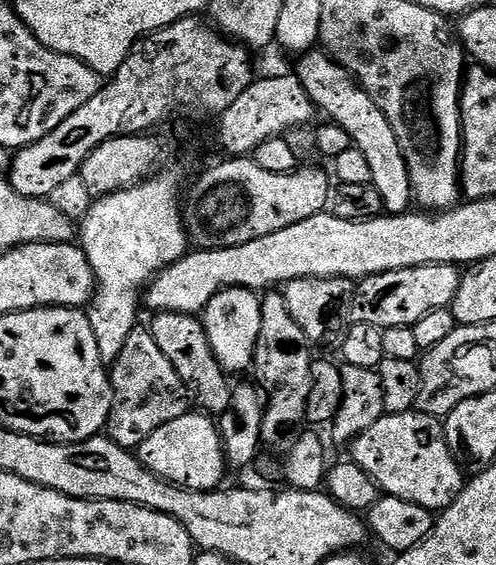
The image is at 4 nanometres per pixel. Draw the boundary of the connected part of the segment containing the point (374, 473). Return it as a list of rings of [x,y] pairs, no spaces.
[[[419,410],[385,414],[351,441],[350,448],[351,463],[366,470],[383,495],[426,506],[434,514],[449,508],[466,483],[465,469],[446,442],[443,419]]]

